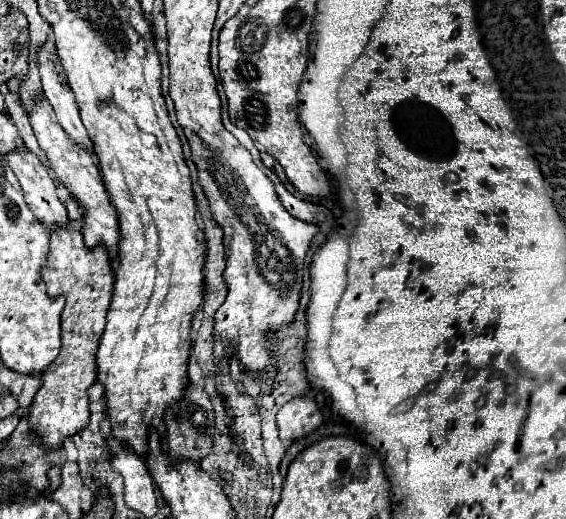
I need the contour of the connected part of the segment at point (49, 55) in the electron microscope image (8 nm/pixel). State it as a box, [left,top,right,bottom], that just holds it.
[38,44,92,152]

